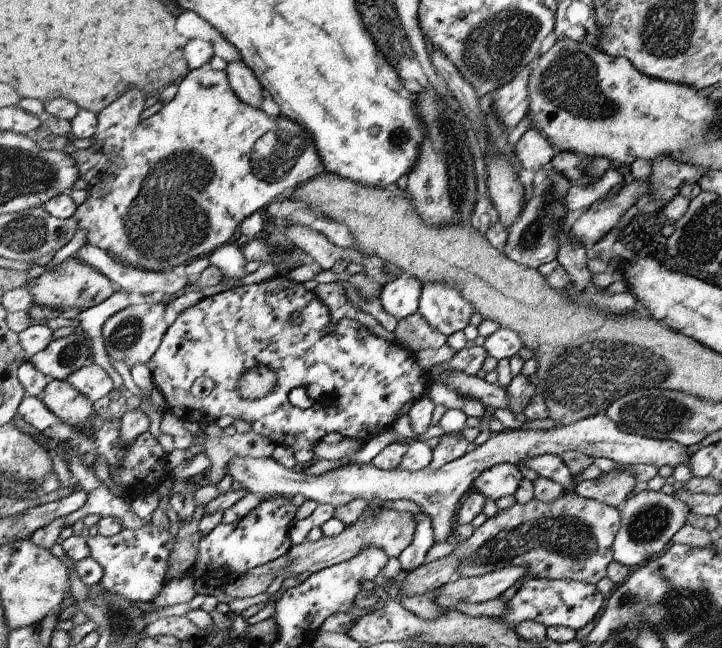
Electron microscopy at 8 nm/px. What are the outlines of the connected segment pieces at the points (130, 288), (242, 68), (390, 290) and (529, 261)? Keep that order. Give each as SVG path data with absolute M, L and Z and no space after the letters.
M82 246L74 258L98 270L98 273L108 278L126 294L136 292L146 296L162 292L164 296L176 293L181 295L188 285L186 277L177 276L174 272L148 272L142 268L123 265L117 258L112 258L112 255L96 246Z
M242 60L231 61L226 65L225 71L229 76L232 90L246 104L253 107L260 107L262 96L262 86L256 80L254 72L242 62Z
M400 275L382 287L379 300L394 322L418 311L422 290L423 284L418 278Z
M546 164L536 170L531 179L529 200L525 202L523 212L512 228L507 228L508 240L504 246L503 254L516 264L526 265L532 269L550 263L558 256L558 234L562 226L571 222L573 217L564 208L564 198L570 192L572 183L564 174L560 174L554 164Z

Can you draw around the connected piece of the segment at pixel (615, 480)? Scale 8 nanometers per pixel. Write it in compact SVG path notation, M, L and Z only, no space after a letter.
M612 470L602 472L596 480L577 483L574 492L582 498L619 507L634 491L636 484L636 478L628 470Z

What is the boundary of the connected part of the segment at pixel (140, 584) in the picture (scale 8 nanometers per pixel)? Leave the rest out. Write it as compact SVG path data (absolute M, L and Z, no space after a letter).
M151 522L142 528L122 529L115 536L86 538L91 558L98 560L104 568L102 584L108 593L122 594L124 599L136 602L154 602L158 594L163 595L164 586L168 584L166 572L168 570L168 556L176 544L176 536L172 537L169 526L156 525Z

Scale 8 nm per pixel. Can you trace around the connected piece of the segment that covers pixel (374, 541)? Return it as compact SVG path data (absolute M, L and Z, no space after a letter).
M380 504L370 506L368 509L375 511L380 509L380 513L374 516L360 516L356 522L346 525L344 531L338 536L329 538L323 536L316 542L302 542L298 546L292 545L288 552L288 566L284 572L286 575L296 574L296 577L308 572L313 574L330 566L346 562L360 554L364 548L380 548L388 558L399 558L400 554L410 545L413 540L414 532L417 525L417 516L410 512L398 512L397 510L386 510Z

